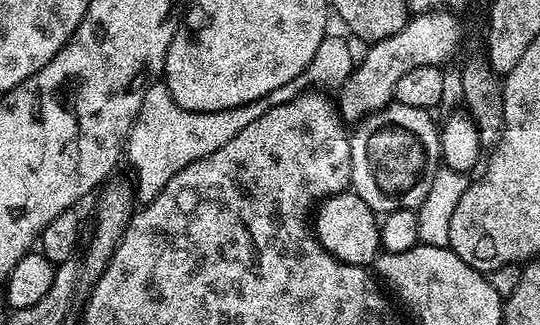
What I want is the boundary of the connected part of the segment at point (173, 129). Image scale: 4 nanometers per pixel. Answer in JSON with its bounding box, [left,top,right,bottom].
[125,83,273,204]

